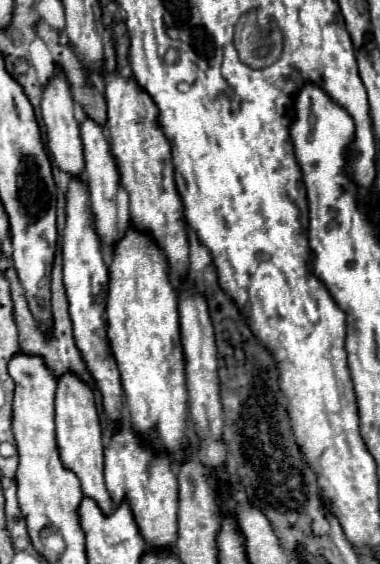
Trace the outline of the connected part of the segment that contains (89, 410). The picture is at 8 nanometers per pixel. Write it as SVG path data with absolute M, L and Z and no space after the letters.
M64 374L58 378L56 446L58 446L58 456L62 466L78 476L82 494L86 498L92 498L100 506L100 510L106 516L110 516L112 502L104 486L104 446L102 446L102 428L100 428L100 420L98 420L98 412L94 404L94 394L76 374Z

